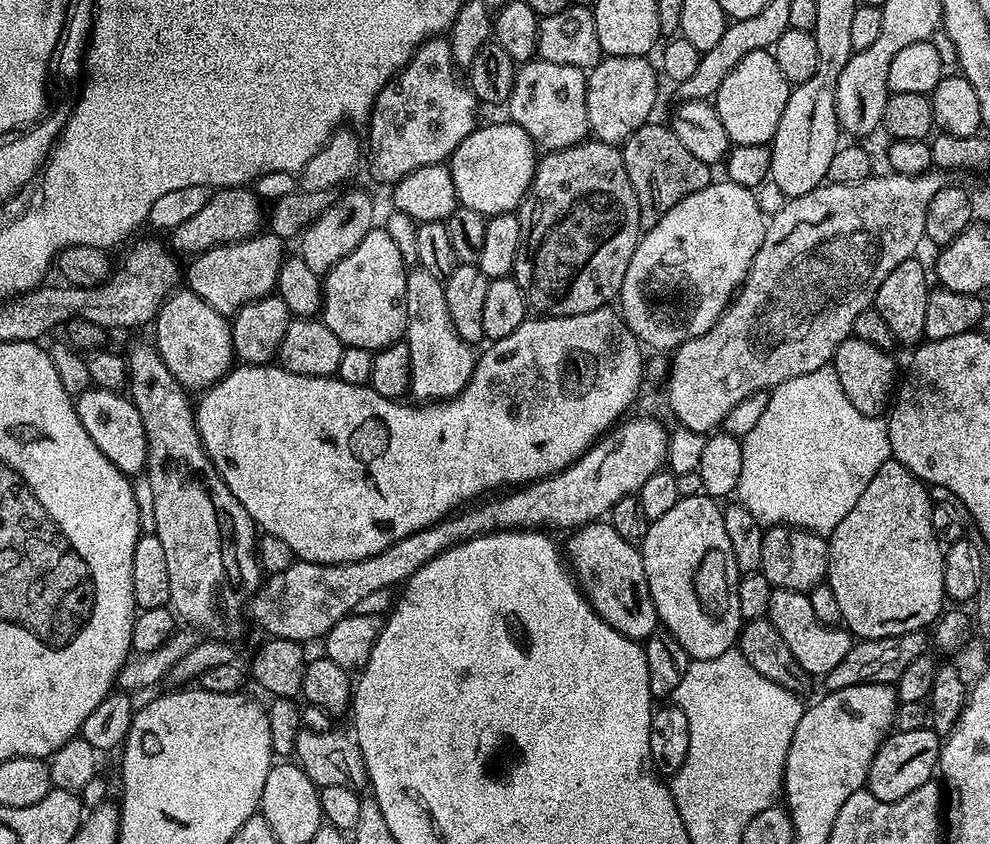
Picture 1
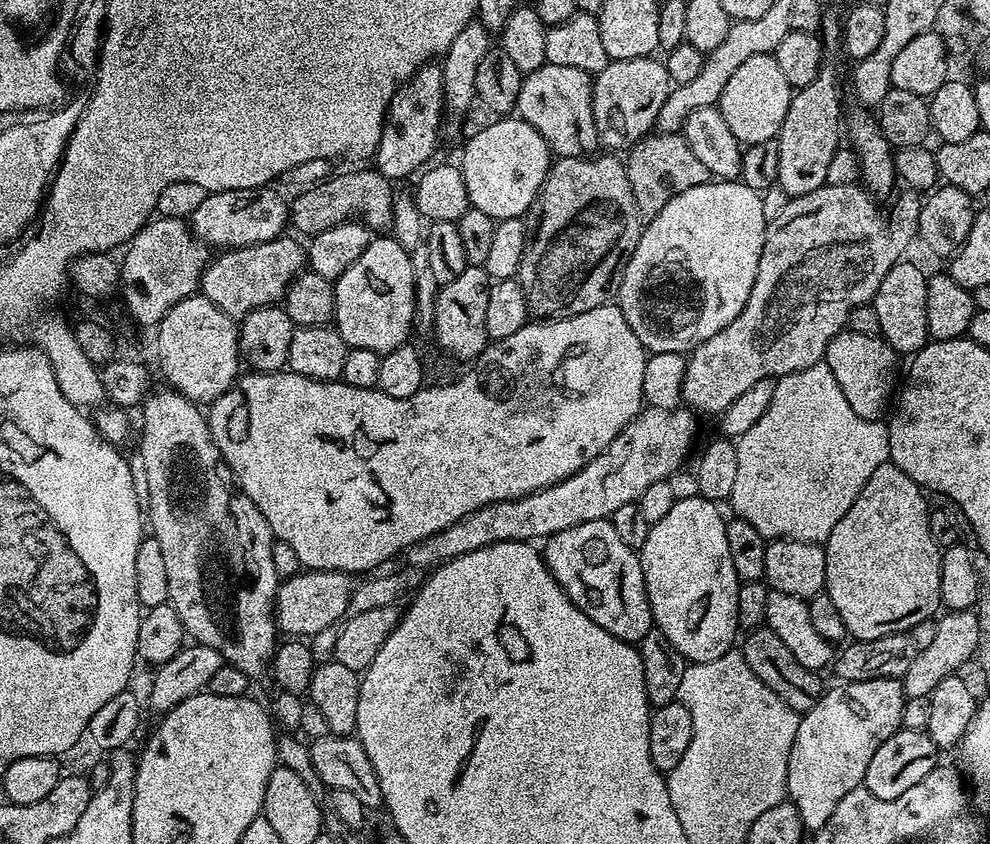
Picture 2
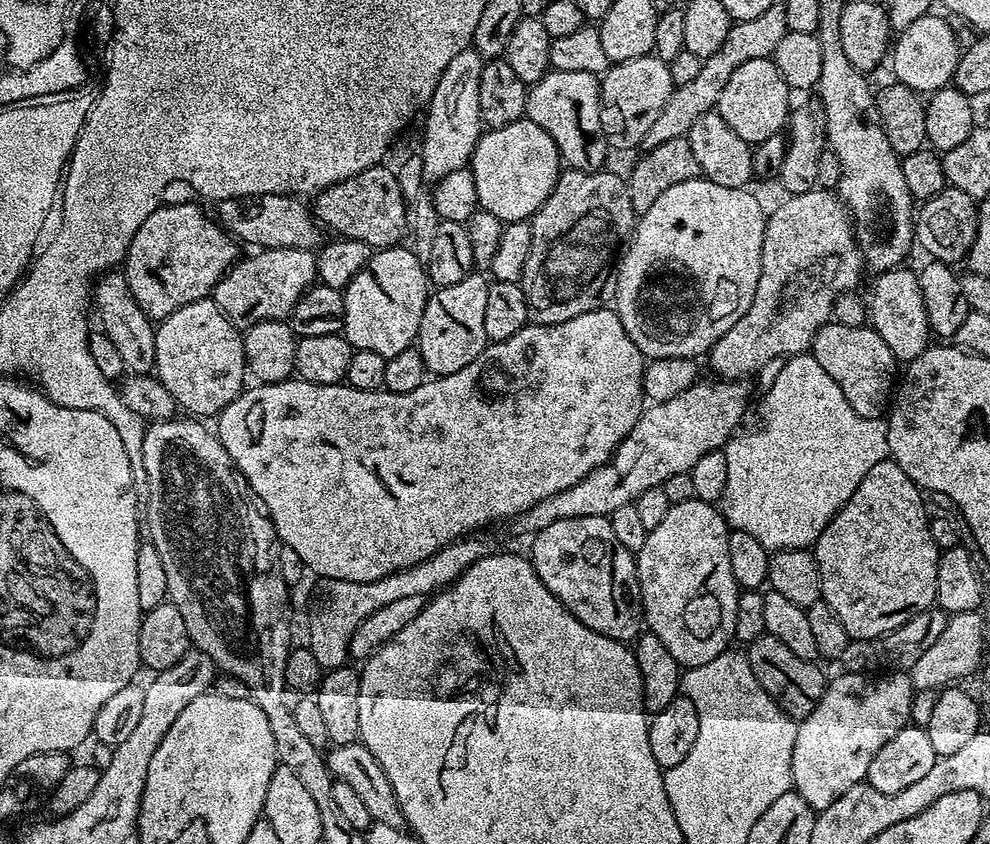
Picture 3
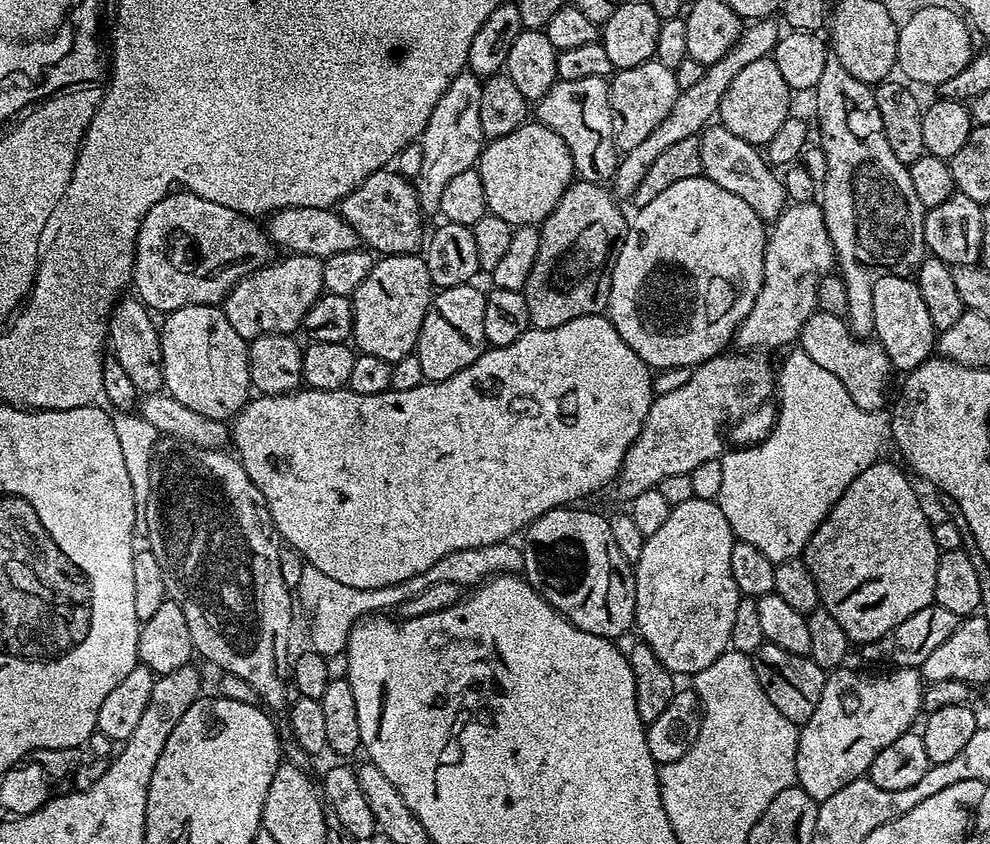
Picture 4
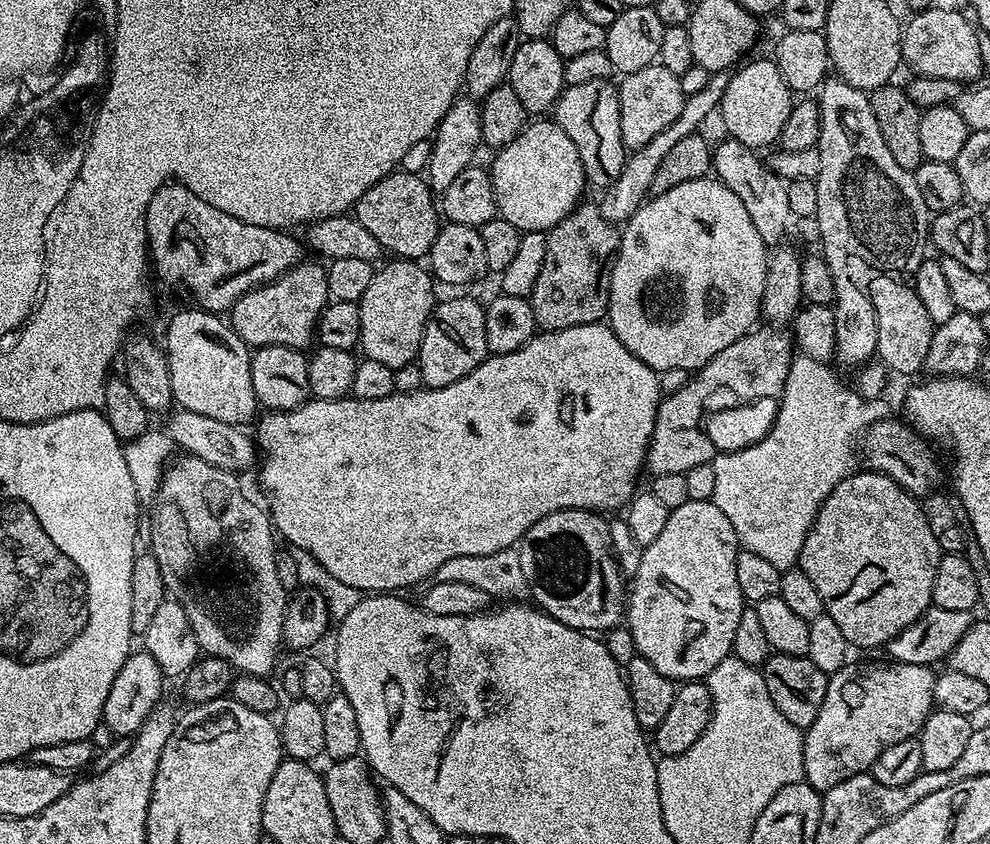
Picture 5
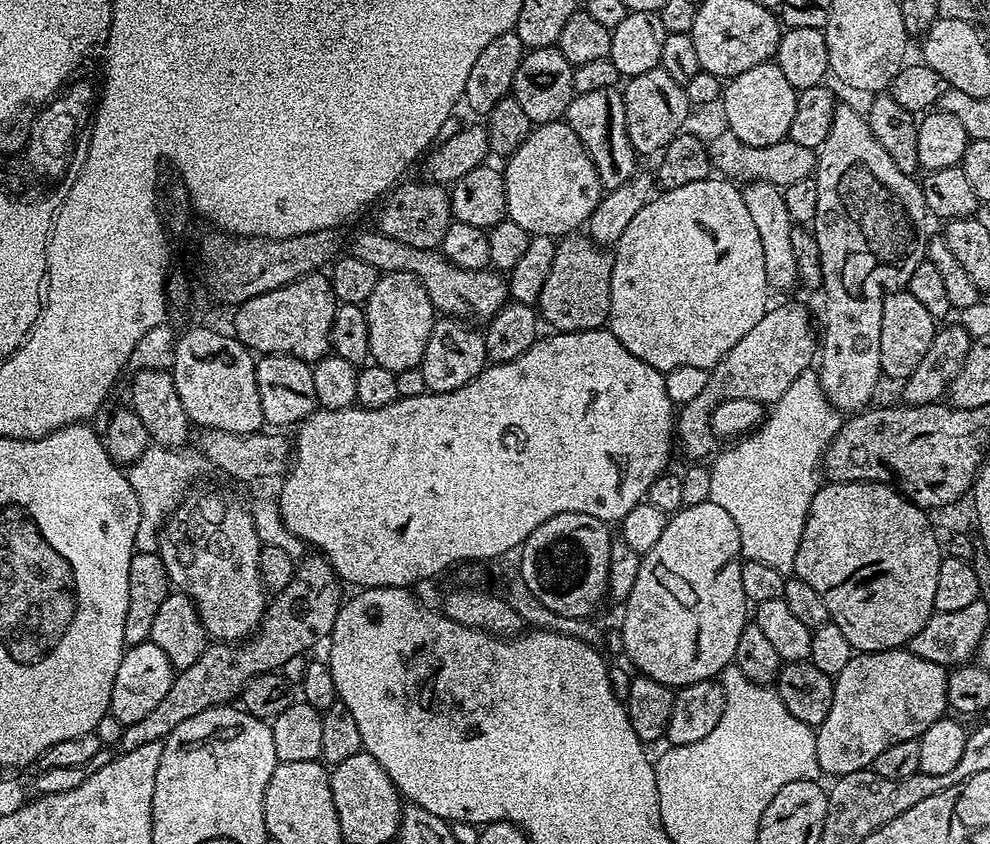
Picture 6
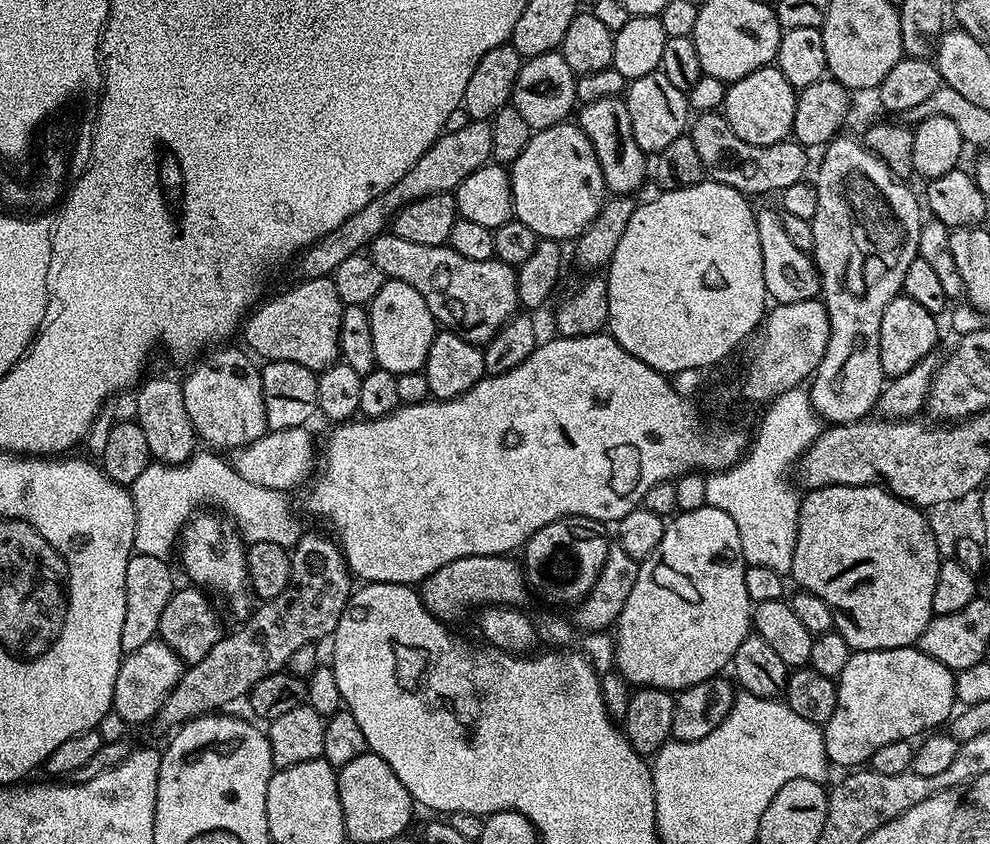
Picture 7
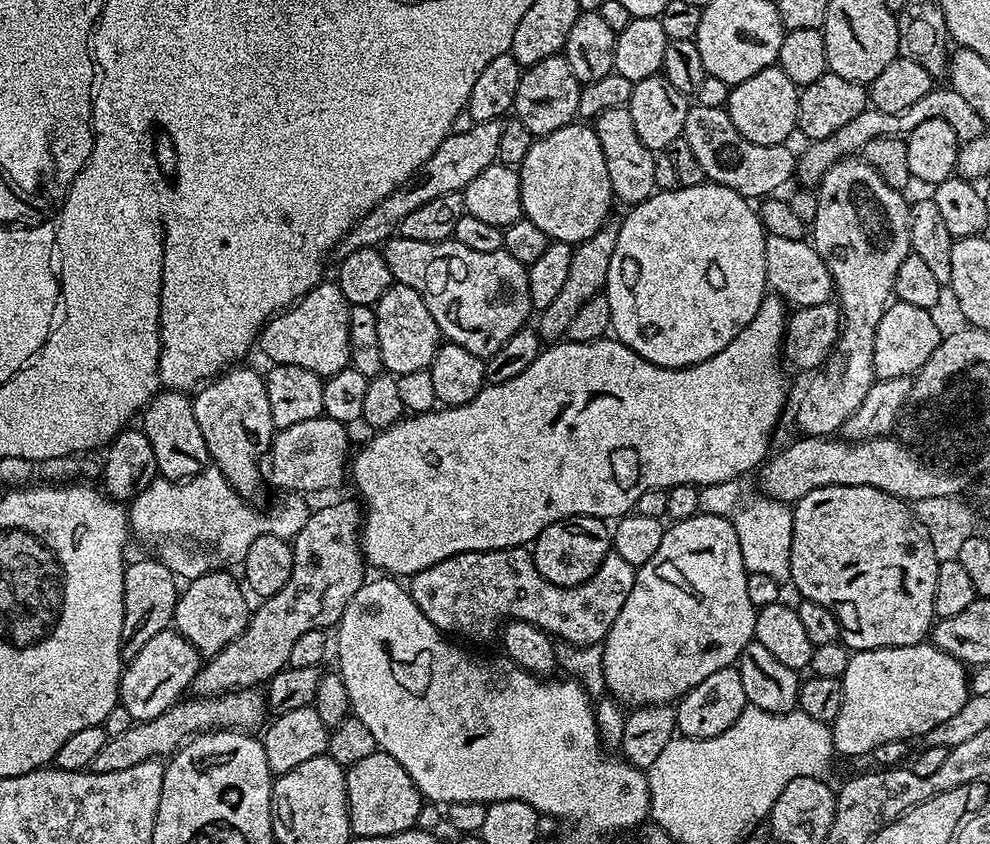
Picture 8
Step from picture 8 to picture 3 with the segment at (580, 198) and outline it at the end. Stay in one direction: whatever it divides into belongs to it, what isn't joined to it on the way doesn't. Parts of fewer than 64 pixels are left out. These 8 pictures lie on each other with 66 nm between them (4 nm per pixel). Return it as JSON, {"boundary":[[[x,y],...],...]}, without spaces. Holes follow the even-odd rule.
{"boundary":[[[523,118],[501,129],[487,129],[474,150],[470,167],[481,209],[503,222],[531,221],[542,202],[550,198],[562,171],[562,161],[554,138],[533,120]]]}

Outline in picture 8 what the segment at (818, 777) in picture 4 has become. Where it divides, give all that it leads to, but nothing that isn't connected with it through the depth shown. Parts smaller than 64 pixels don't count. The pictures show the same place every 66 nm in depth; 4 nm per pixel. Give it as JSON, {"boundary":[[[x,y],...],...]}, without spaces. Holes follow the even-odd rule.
{"boundary":[[[931,642],[853,651],[842,683],[842,710],[830,727],[833,749],[844,756],[867,757],[882,742],[923,738],[938,722],[962,710],[970,695],[969,669]]]}

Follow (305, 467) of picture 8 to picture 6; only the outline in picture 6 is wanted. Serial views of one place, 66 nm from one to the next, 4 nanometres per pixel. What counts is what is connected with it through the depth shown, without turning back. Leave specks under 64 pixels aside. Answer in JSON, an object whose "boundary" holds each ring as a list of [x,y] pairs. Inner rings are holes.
{"boundary":[[[205,429],[200,435],[198,446],[209,463],[228,474],[230,477],[250,484],[253,497],[259,500],[275,499],[280,492],[281,482],[287,472],[292,454],[291,443],[280,432],[265,431],[244,433],[242,435],[233,432]]]}

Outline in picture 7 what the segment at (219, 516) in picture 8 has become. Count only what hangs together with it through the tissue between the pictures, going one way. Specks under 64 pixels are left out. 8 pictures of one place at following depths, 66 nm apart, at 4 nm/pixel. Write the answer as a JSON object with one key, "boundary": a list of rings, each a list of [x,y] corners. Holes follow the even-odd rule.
{"boundary":[[[197,450],[184,464],[153,462],[142,470],[142,474],[138,474],[136,481],[130,485],[136,515],[133,549],[139,554],[168,560],[177,547],[184,525],[197,510],[203,509],[200,508],[203,504],[213,504],[216,507],[213,509],[227,513],[248,544],[274,542],[289,550],[295,548],[300,541],[302,527],[288,501],[289,493],[246,481],[227,459],[220,457],[223,455],[207,451]]]}

